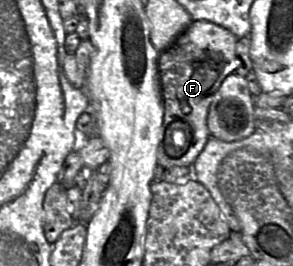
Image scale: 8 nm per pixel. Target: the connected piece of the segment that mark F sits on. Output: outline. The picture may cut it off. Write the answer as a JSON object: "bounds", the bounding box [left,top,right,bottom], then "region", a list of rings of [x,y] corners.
{"bounds":[157,21,238,168],"region":[[[192,21],[158,57],[158,75],[164,105],[157,147],[157,164],[163,168],[192,166],[210,134],[207,117],[213,96],[223,80],[235,70],[238,38],[215,23]]]}

